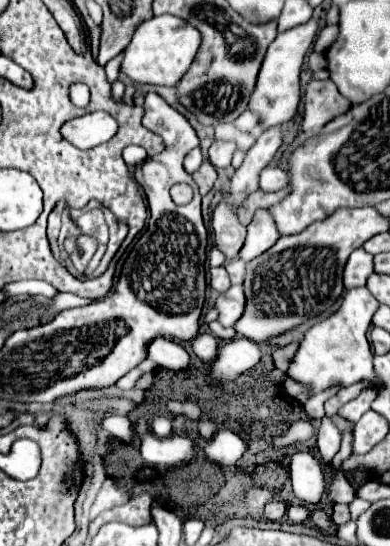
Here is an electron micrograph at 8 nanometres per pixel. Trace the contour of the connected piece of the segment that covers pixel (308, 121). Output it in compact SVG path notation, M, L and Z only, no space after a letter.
M312 79L306 89L306 111L304 111L302 129L310 131L314 127L322 127L334 117L346 113L348 109L350 109L350 101L340 95L334 81Z

